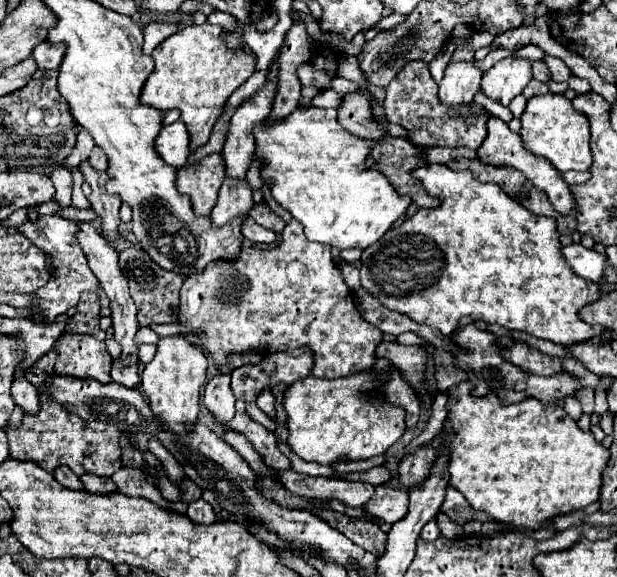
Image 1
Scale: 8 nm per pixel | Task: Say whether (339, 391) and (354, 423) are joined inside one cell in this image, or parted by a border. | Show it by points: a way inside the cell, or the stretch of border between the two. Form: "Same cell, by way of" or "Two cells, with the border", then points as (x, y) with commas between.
Same cell, by way of (349, 414)

